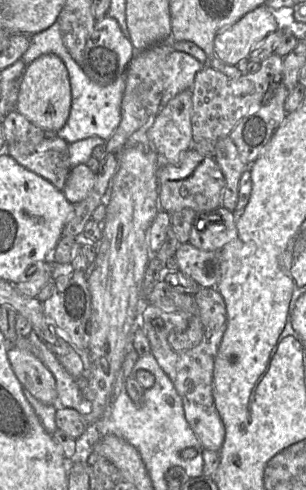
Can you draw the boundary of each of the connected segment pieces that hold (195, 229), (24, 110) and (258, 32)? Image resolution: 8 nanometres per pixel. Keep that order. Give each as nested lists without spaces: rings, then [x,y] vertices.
[[[196,213],[188,243],[200,250],[220,251],[235,237],[235,233],[224,230],[224,225],[209,213]]]
[[[45,54],[26,66],[23,73],[15,110],[44,131],[57,132],[70,114],[71,86],[63,61],[54,54]]]
[[[266,4],[260,5],[216,35],[215,55],[223,63],[237,65],[277,29],[278,23],[272,10]]]

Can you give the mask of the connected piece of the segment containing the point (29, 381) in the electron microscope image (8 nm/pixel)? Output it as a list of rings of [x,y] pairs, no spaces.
[[[10,344],[7,356],[23,389],[44,404],[58,404],[55,377],[32,351]]]

